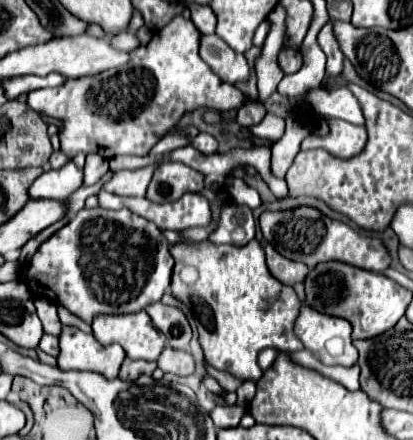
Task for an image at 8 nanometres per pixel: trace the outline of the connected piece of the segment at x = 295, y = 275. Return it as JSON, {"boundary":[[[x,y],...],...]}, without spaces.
{"boundary":[[[265,245],[265,253],[267,253],[267,267],[271,271],[273,277],[277,277],[281,283],[285,285],[293,285],[297,281],[303,281],[307,275],[307,265],[299,263],[299,261],[291,261],[287,257],[281,257],[281,253],[277,253],[273,249],[273,245]]]}

